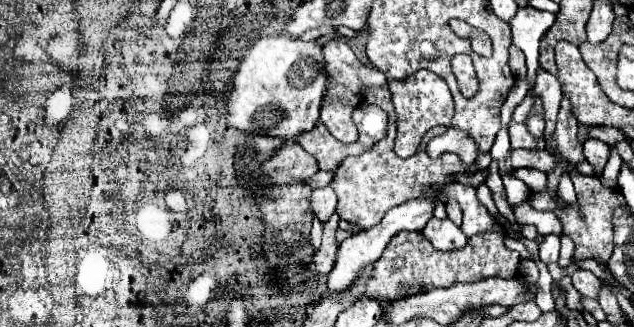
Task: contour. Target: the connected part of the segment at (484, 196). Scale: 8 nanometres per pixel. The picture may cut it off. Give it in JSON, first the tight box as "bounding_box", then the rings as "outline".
{"bounding_box":[477,184,500,216],"outline":[[[484,184],[477,187],[477,197],[493,216],[500,216],[492,198],[490,189]]]}

